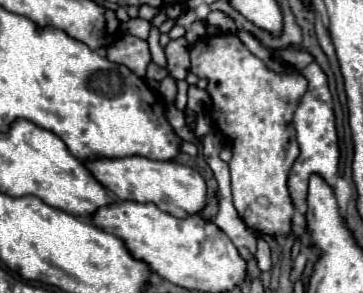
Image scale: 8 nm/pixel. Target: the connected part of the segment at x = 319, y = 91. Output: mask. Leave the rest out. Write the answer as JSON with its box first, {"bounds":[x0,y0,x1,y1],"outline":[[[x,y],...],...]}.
{"bounds":[288,65,340,213],"outline":[[[308,65],[302,69],[302,75],[308,79],[308,91],[298,103],[294,113],[294,127],[296,127],[296,141],[300,147],[300,155],[294,161],[290,175],[288,175],[288,191],[294,201],[294,207],[300,213],[306,213],[306,193],[308,193],[308,177],[320,175],[330,187],[336,185],[338,179],[338,163],[340,163],[340,149],[338,149],[338,133],[334,123],[334,109],[332,109],[332,95],[328,89],[326,73],[316,65]]]}

